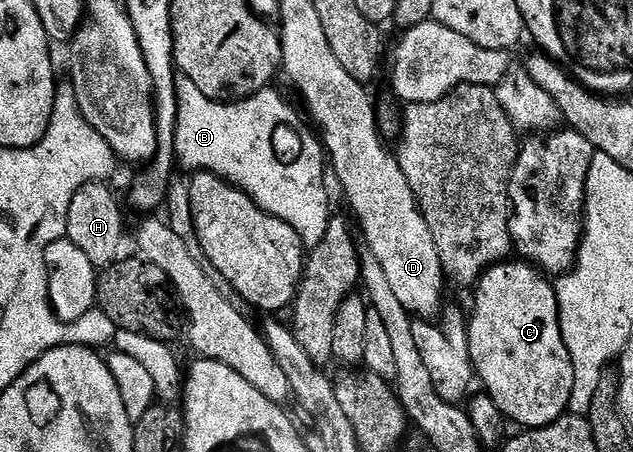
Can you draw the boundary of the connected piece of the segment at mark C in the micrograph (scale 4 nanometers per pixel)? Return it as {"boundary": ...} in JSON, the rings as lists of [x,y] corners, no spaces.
{"boundary":[[[508,259],[501,261],[497,265],[491,266],[483,272],[477,284],[474,286],[475,306],[471,309],[471,322],[466,322],[465,328],[467,331],[467,350],[471,356],[471,364],[474,365],[478,380],[483,380],[482,388],[485,390],[488,397],[491,397],[500,413],[506,420],[511,420],[519,424],[523,429],[540,429],[543,426],[548,426],[549,423],[555,422],[559,417],[564,416],[570,408],[575,395],[575,372],[573,371],[573,363],[569,359],[569,351],[565,347],[565,339],[561,335],[561,323],[559,322],[559,304],[557,303],[557,295],[555,294],[555,285],[552,282],[547,282],[548,278],[544,276],[540,270],[534,265],[522,259]]]}

